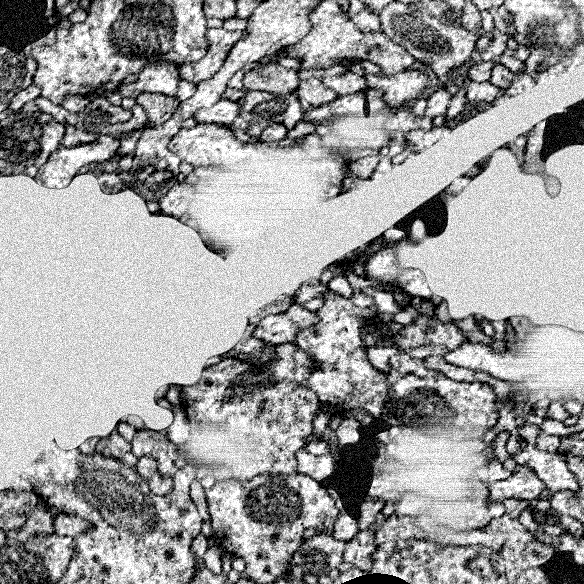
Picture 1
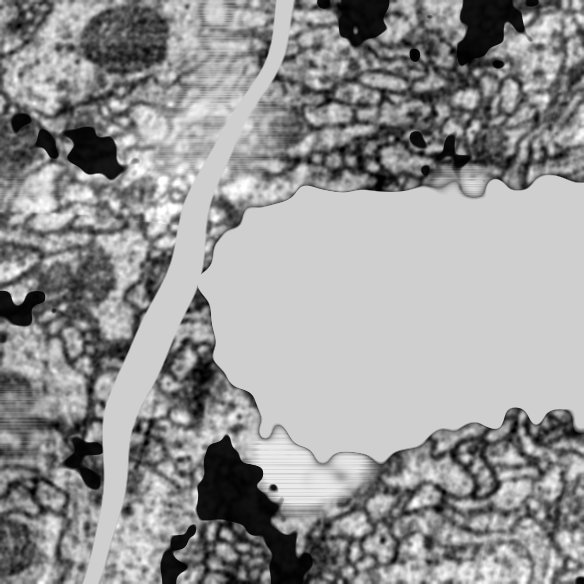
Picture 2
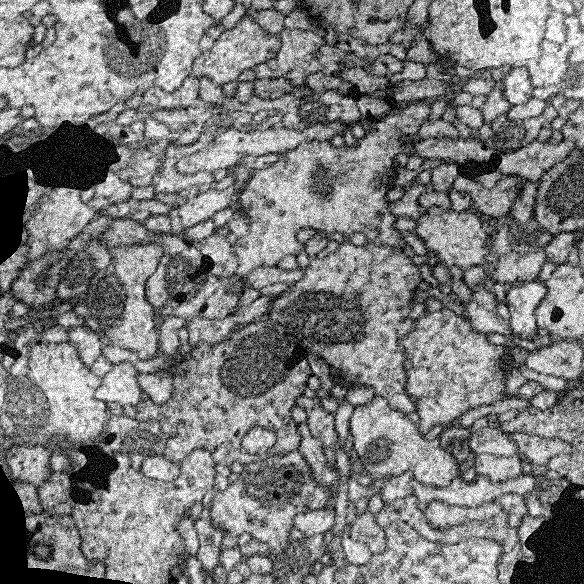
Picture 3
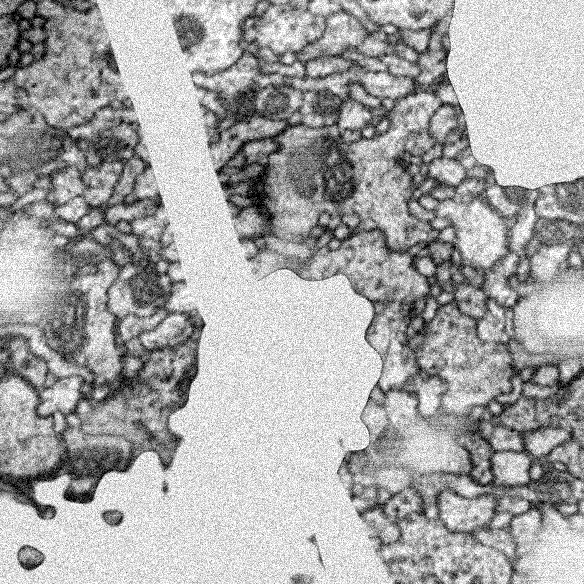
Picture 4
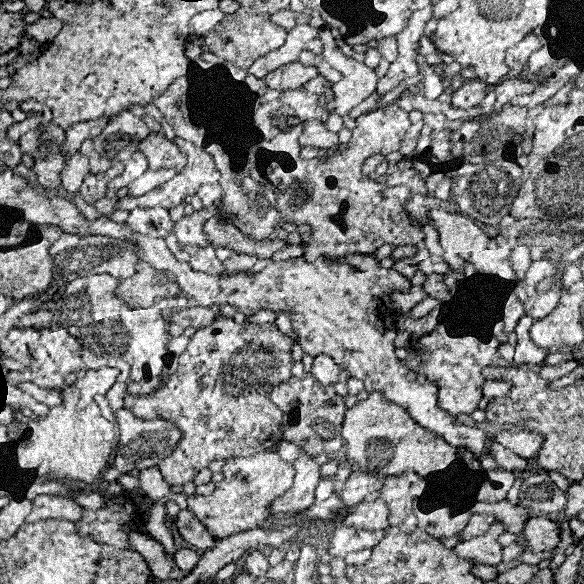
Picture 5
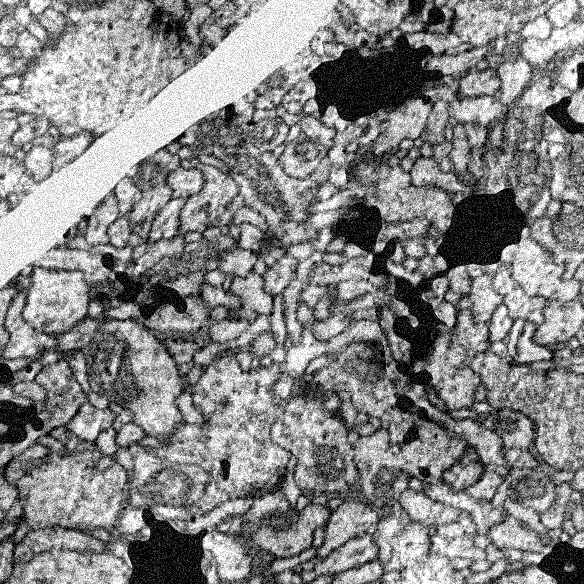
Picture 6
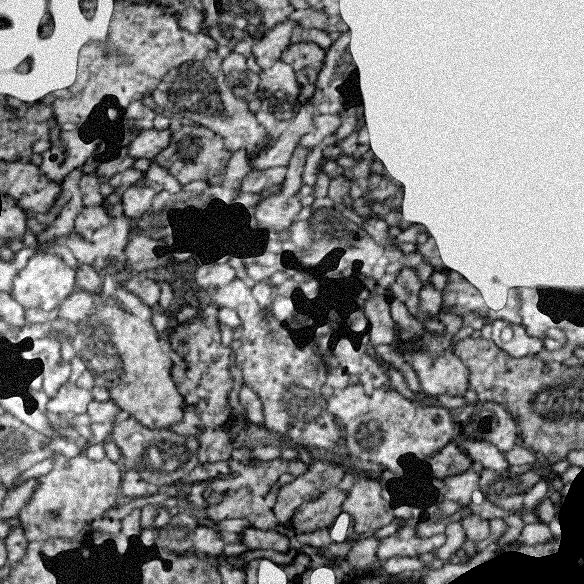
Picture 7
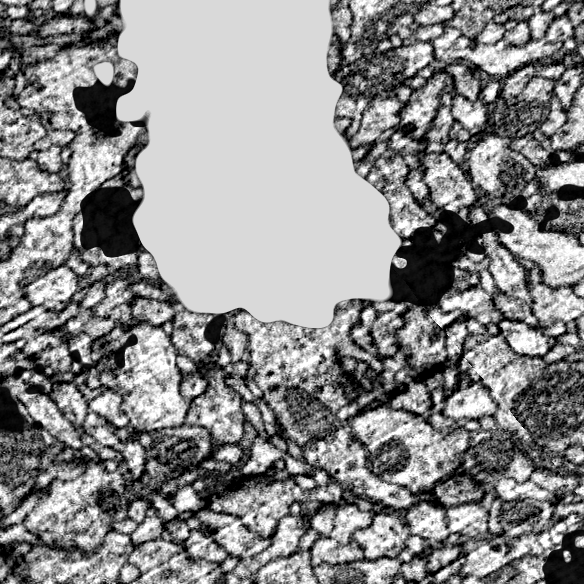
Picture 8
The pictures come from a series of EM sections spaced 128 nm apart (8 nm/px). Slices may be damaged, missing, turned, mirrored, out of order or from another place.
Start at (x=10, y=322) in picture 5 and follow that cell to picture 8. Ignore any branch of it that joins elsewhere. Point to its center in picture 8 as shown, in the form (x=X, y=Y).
(x=99, y=291)

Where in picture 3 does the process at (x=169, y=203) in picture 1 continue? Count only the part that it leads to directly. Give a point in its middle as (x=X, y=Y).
(x=201, y=207)

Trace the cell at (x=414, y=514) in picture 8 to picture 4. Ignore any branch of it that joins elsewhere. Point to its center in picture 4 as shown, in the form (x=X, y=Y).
(x=459, y=515)

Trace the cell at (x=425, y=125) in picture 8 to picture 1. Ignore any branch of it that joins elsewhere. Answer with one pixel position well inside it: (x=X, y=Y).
(x=501, y=77)

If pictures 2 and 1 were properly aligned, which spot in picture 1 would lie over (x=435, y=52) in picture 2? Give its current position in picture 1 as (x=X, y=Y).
(x=422, y=34)

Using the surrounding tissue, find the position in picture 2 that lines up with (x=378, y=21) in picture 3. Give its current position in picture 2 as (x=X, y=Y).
(x=400, y=22)

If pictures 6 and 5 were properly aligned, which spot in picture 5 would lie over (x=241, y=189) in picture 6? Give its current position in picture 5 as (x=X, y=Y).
(x=215, y=162)

